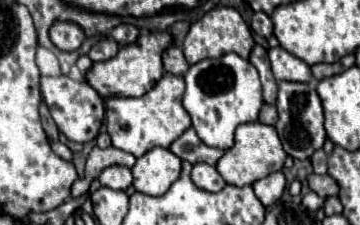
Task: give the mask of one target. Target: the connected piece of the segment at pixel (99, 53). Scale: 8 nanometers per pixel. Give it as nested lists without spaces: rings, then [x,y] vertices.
[[[102,38],[92,50],[90,50],[90,60],[94,60],[94,62],[104,62],[104,60],[110,60],[110,58],[114,58],[116,54],[118,54],[118,50],[120,50],[120,46],[112,40],[112,38]]]

